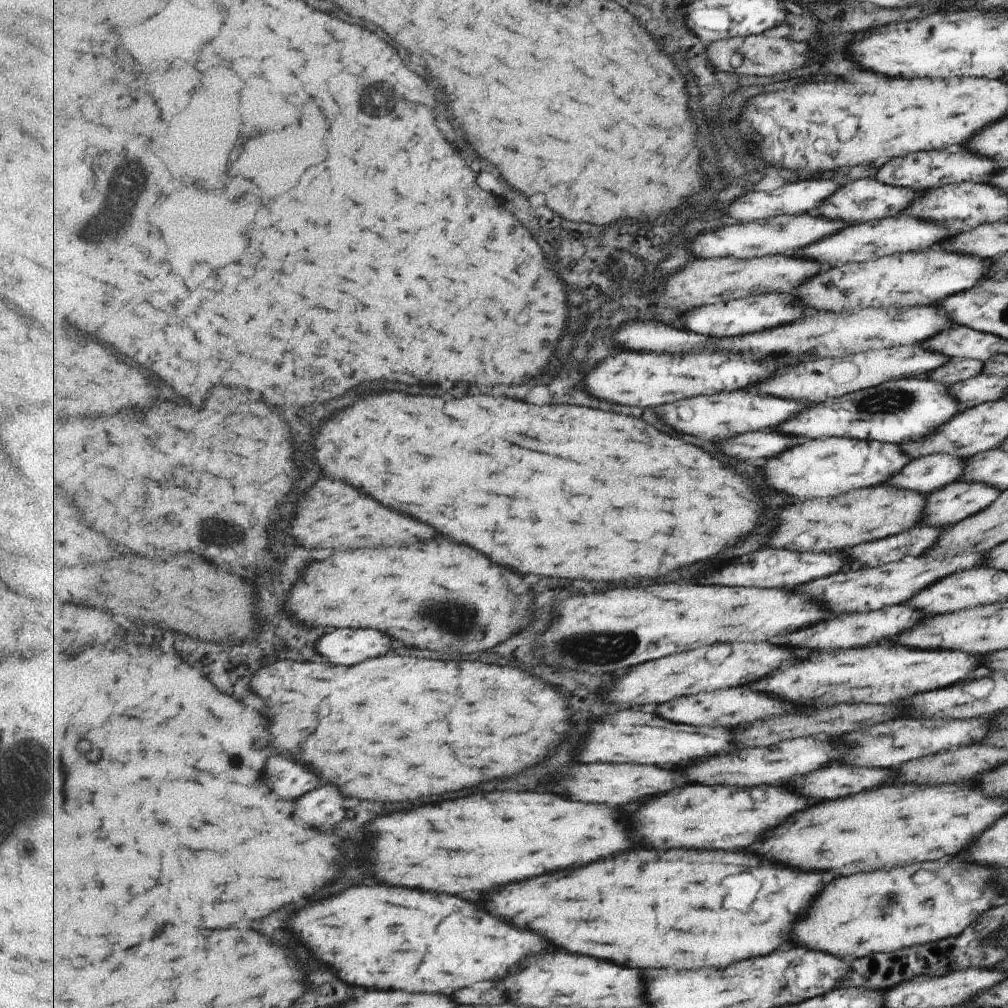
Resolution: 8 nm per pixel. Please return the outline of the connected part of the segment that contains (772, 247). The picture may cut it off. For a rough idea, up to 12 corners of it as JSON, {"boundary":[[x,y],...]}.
{"boundary":[[779,215],[689,244],[693,259],[789,255],[847,224]]}

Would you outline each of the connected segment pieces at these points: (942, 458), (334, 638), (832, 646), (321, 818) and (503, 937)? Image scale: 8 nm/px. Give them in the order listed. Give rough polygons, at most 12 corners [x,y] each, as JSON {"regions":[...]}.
{"regions":[[[911,459],[885,483],[926,496],[960,478],[962,460]],[[377,630],[327,632],[317,650],[337,666],[353,666],[393,648]],[[885,606],[831,616],[787,636],[795,648],[863,648],[919,622],[917,609]],[[321,786],[297,800],[295,816],[329,832],[345,816],[343,794]],[[361,884],[289,930],[353,986],[451,994],[549,944],[457,896]]]}

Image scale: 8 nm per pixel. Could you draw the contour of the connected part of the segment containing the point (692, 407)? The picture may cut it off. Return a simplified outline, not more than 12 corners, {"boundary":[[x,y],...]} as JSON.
{"boundary":[[723,392],[665,404],[659,418],[707,440],[775,430],[807,403]]}

